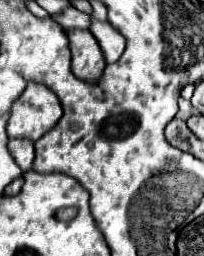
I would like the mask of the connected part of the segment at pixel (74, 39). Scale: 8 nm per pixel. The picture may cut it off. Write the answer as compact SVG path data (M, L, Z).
M68 30L66 34L72 52L72 72L86 82L96 82L106 66L96 38L90 30Z

